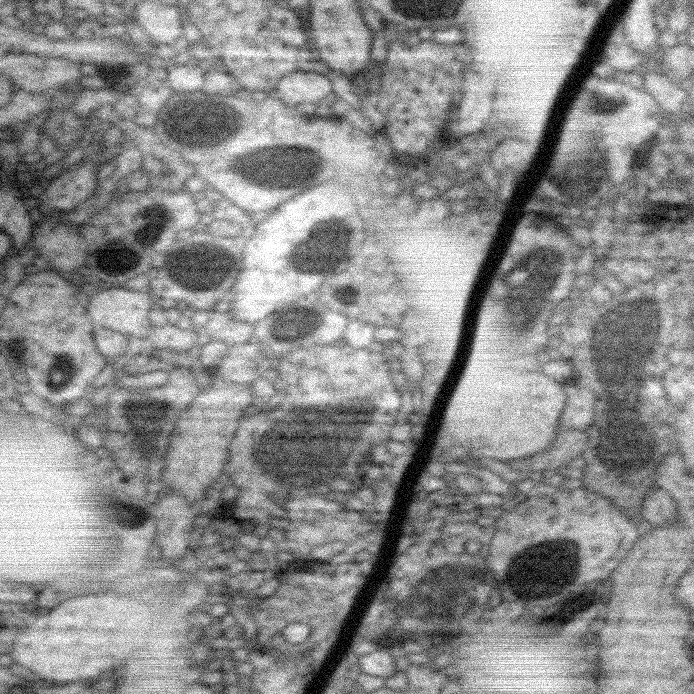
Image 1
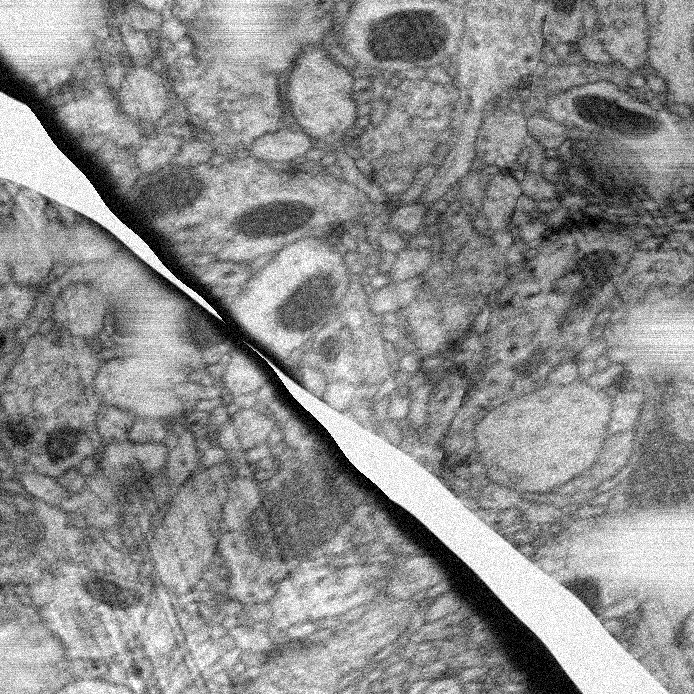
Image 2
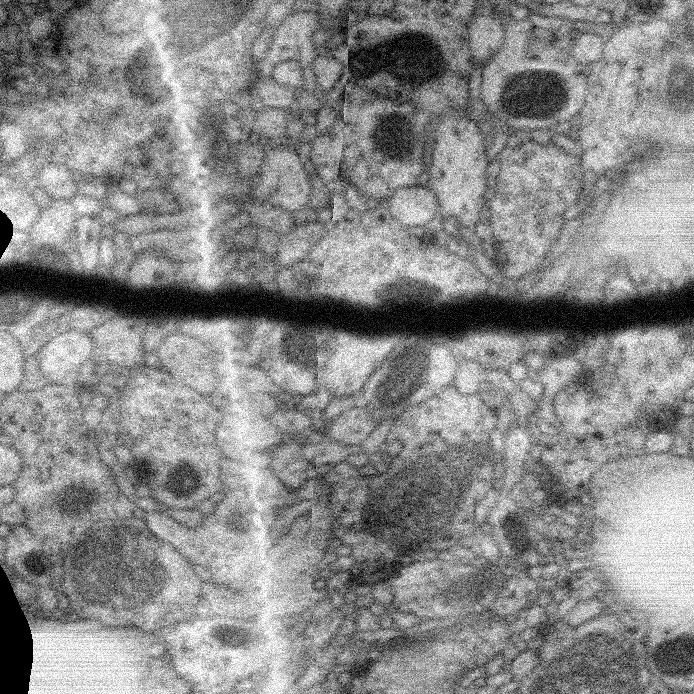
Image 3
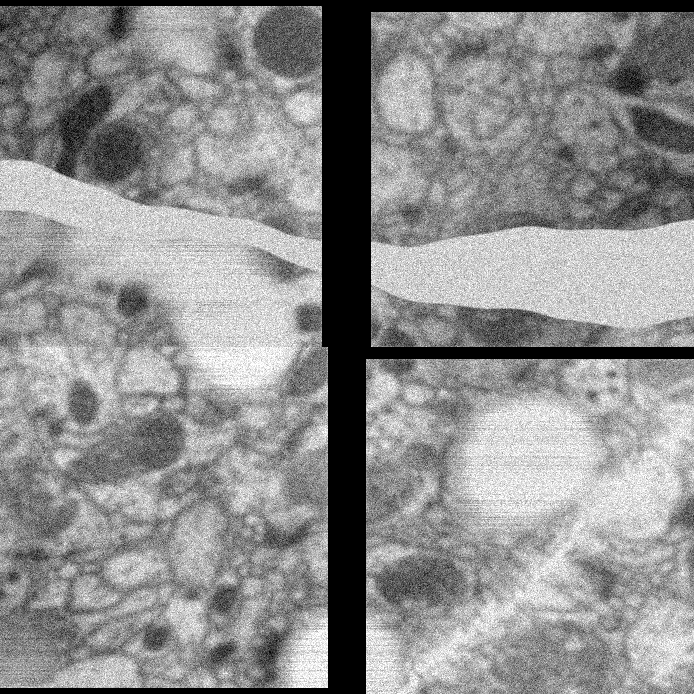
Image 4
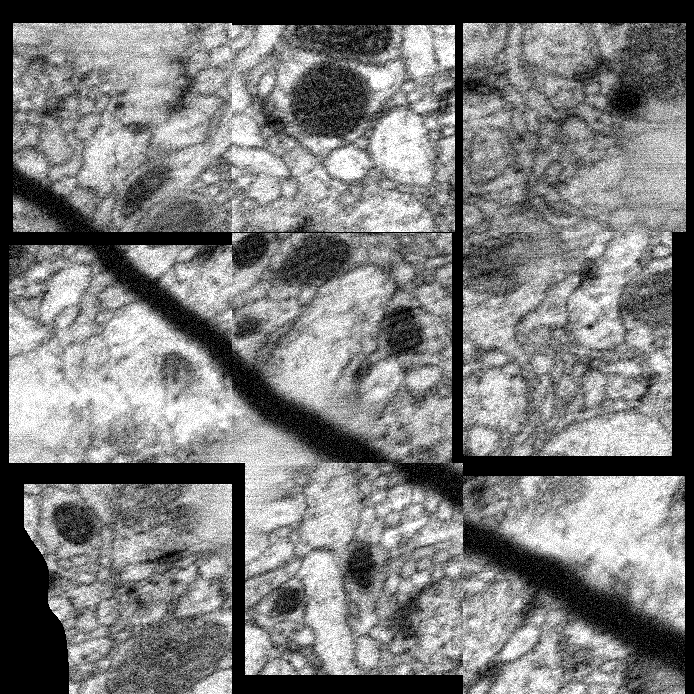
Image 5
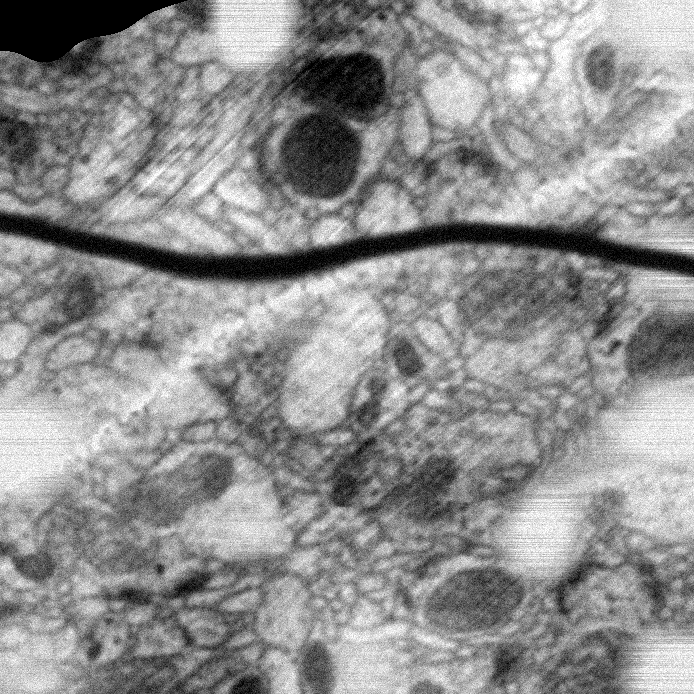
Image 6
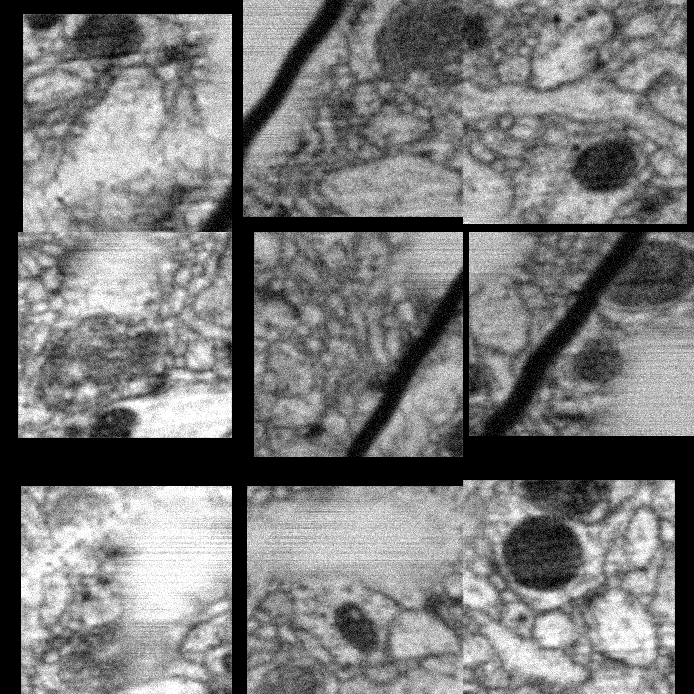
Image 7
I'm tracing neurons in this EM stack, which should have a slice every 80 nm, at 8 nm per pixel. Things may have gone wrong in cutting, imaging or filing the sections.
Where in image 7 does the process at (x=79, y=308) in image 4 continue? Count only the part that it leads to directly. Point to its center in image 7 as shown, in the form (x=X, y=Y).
(x=402, y=585)

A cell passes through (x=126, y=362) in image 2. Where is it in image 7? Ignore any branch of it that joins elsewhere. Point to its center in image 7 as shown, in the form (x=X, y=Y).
(x=417, y=633)

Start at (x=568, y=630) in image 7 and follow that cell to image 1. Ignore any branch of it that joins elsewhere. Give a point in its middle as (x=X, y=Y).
(x=297, y=88)

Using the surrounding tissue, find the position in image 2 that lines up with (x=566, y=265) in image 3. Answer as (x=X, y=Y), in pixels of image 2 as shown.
(x=450, y=178)

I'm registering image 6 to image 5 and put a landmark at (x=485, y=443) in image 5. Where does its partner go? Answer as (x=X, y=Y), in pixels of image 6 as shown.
(x=506, y=471)

